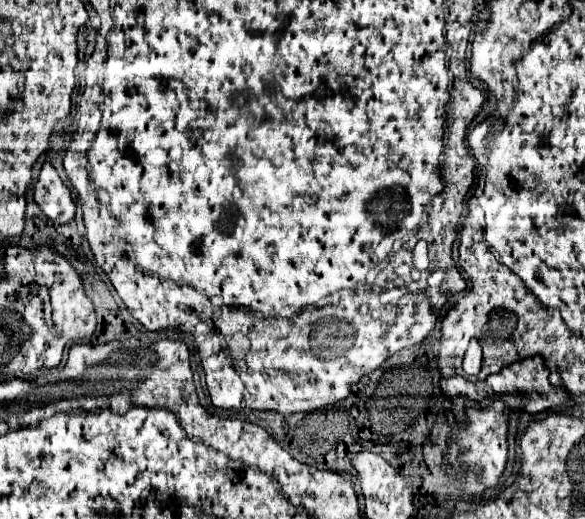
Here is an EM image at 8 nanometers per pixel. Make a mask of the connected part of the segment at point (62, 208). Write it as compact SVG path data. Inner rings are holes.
M44 162L38 174L34 184L34 200L54 224L66 224L74 218L76 204L72 200L72 192L60 180L56 168L50 162Z

